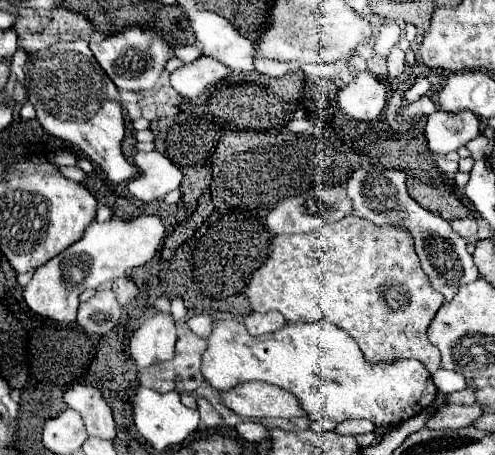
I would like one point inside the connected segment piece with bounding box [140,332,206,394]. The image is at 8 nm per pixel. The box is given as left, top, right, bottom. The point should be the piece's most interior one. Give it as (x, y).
(182, 373)

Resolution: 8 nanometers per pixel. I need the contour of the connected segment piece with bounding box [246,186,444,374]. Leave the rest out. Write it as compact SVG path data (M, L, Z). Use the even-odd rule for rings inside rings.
M326 186L300 192L274 205L270 204L264 214L264 224L272 234L270 254L264 264L252 272L246 286L246 298L252 310L278 310L288 322L328 320L346 330L358 342L366 360L384 362L396 358L418 358L428 372L434 374L440 368L440 352L426 338L426 330L444 300L442 294L432 288L426 272L422 270L410 232L388 224L376 226L356 214L326 224ZM298 232L308 232L310 240L294 240L294 234Z

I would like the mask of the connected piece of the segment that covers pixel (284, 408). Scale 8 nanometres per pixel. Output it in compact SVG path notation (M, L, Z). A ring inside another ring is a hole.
M246 382L236 386L234 390L228 390L222 396L222 402L234 410L240 416L246 418L298 418L298 416L306 416L306 412L302 412L298 398L292 392L286 392L284 388L276 388L272 384L266 382Z

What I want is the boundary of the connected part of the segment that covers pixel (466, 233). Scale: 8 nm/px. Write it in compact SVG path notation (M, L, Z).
M458 218L458 220L450 220L450 226L454 228L456 234L460 234L462 238L470 238L476 234L478 224L474 218Z

